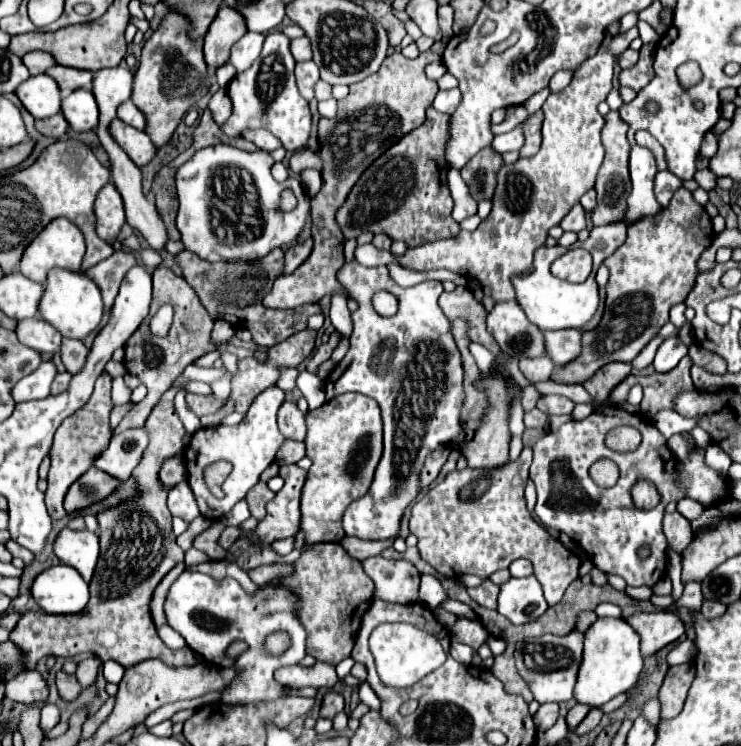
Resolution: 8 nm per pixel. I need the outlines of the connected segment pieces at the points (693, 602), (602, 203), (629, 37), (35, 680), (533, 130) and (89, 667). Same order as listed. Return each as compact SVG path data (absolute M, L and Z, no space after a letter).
M689 582L685 584L681 598L675 603L677 607L690 607L699 610L703 602L703 594L700 583Z
M608 112L604 116L606 124L602 128L602 146L606 150L604 162L600 166L598 172L598 180L596 180L596 192L598 192L598 204L596 208L590 212L592 216L592 224L594 226L604 226L604 224L614 224L614 222L622 222L624 214L628 210L628 194L630 194L630 176L628 176L628 154L630 154L630 144L626 140L626 132L628 132L628 124L624 120L620 120L618 112Z
M632 28L632 30L628 30L628 32L622 32L622 34L614 36L614 38L610 40L610 44L608 44L608 52L614 52L614 56L622 54L634 38L638 38L638 28Z
M24 670L6 682L6 698L24 706L44 704L48 700L48 684L36 670Z
M536 112L536 114L532 114L532 116L524 122L526 144L524 144L524 148L520 150L520 158L530 158L530 156L534 156L534 154L540 150L540 144L542 144L542 134L540 134L542 120L544 120L544 114L542 114L542 112Z
M90 656L90 658L82 660L82 662L78 662L76 678L78 678L78 682L80 682L84 688L88 688L88 686L92 686L92 684L96 682L100 664L102 664L102 662L100 662L100 658L96 658L96 656Z

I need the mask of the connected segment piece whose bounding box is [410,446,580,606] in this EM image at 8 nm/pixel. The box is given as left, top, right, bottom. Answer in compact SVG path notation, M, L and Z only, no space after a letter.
M524 446L520 456L506 466L450 472L444 482L430 488L426 496L412 506L410 532L418 538L420 558L448 578L452 578L452 574L476 574L488 578L496 570L508 568L516 558L528 558L544 588L546 602L556 606L570 582L578 578L580 558L564 548L558 538L552 538L550 532L528 512L524 488L530 462L532 448Z

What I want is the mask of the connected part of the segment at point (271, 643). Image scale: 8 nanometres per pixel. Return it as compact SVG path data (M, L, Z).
M276 632L276 634L272 634L268 640L266 640L266 648L270 650L270 652L284 652L286 648L288 648L288 636L284 634L284 632Z

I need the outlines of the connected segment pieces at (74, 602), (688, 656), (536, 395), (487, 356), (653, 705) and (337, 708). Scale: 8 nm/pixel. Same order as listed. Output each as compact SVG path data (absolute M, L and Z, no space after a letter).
M50 566L32 584L36 604L48 614L76 614L88 602L88 584L72 566Z
M686 638L684 642L680 642L676 648L672 648L666 656L666 662L668 666L676 666L676 664L684 664L684 662L690 662L694 660L696 656L696 646Z
M530 386L523 388L521 403L524 411L527 412L535 408L540 397L541 395L536 389L530 389Z
M470 344L468 348L470 348L470 354L474 356L474 360L476 360L476 364L478 364L480 370L486 372L488 368L494 368L494 356L492 356L490 350L486 350L480 344Z
M658 698L648 700L648 702L644 704L644 712L642 712L642 714L644 714L644 716L648 718L648 722L657 729L658 722L660 722L660 702L658 702Z
M328 692L328 694L324 694L320 716L322 718L334 718L338 712L342 712L342 708L344 708L344 698L336 692Z

